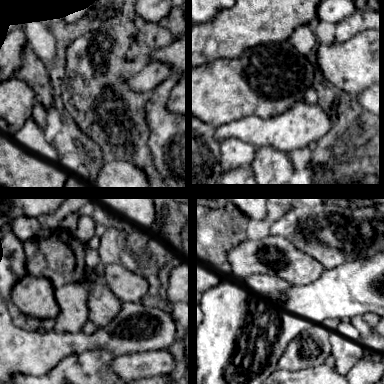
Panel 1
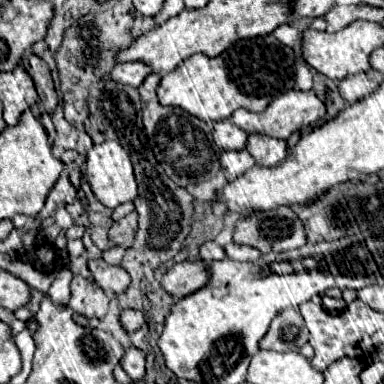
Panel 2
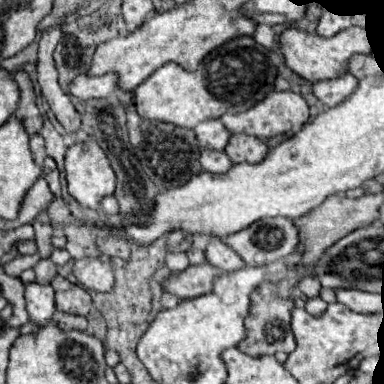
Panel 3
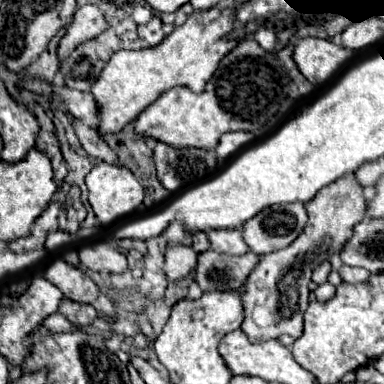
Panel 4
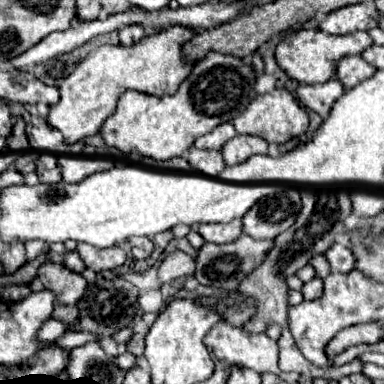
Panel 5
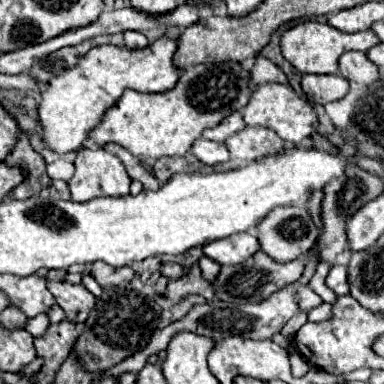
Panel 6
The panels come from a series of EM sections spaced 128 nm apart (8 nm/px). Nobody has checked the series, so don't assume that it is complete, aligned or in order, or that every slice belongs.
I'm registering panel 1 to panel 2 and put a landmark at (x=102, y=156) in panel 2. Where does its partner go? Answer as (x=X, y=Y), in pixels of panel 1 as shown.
(x=103, y=175)

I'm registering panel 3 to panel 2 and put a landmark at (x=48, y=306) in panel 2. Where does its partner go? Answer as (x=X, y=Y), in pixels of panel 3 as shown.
(x=29, y=303)

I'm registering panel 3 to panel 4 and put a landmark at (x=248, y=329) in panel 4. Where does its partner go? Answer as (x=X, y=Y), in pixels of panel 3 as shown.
(x=236, y=344)

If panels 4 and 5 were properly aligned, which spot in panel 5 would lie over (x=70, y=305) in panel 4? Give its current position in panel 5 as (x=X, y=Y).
(x=68, y=307)

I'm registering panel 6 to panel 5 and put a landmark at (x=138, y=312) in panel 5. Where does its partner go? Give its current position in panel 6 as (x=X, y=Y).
(x=151, y=330)

